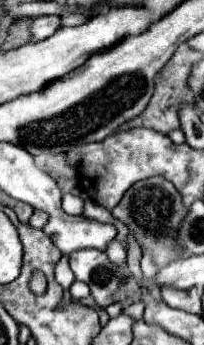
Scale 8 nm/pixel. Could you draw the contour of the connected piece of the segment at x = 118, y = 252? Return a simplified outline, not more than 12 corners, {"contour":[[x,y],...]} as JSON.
{"contour":[[118,239],[108,243],[106,255],[118,265],[126,261],[126,249]]}

